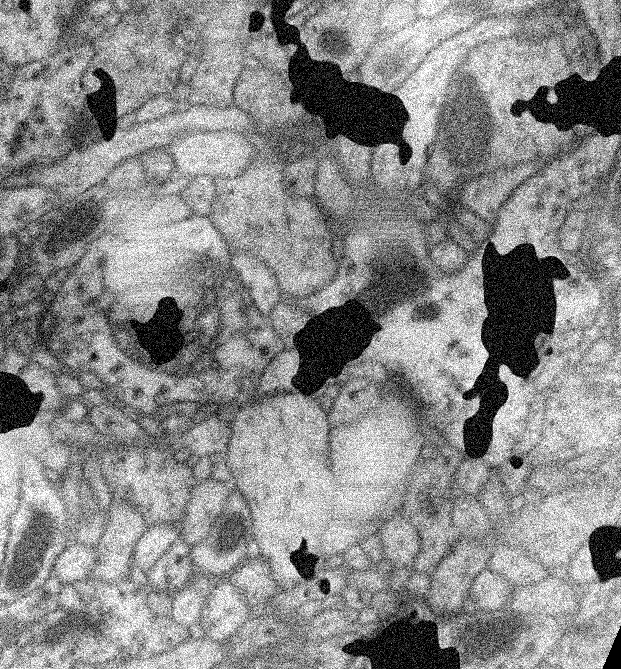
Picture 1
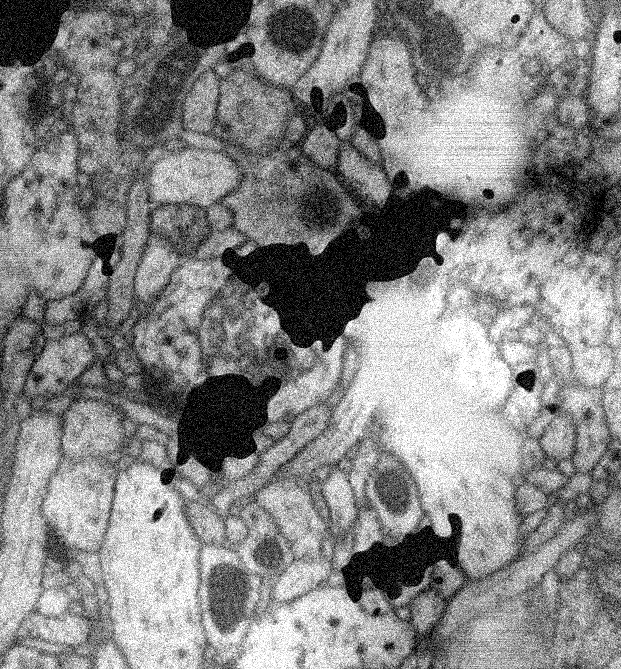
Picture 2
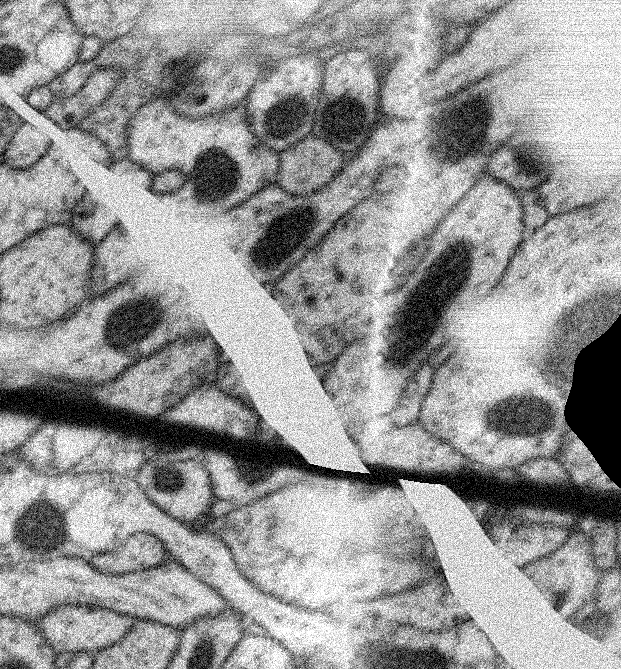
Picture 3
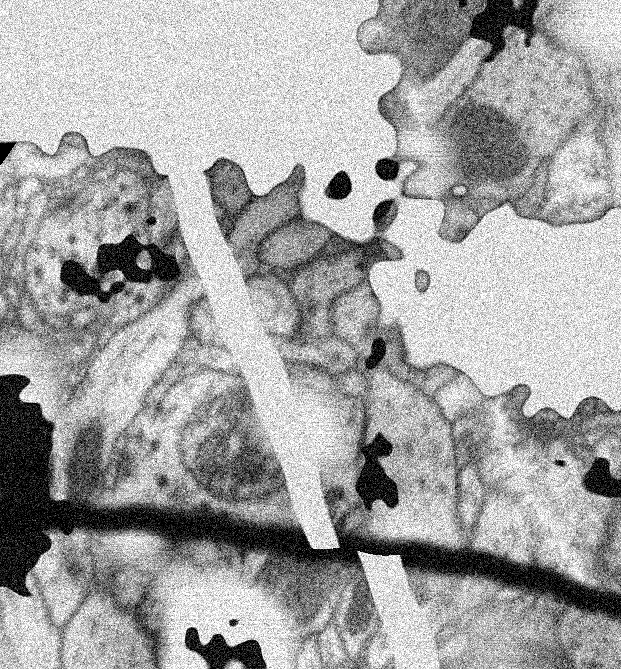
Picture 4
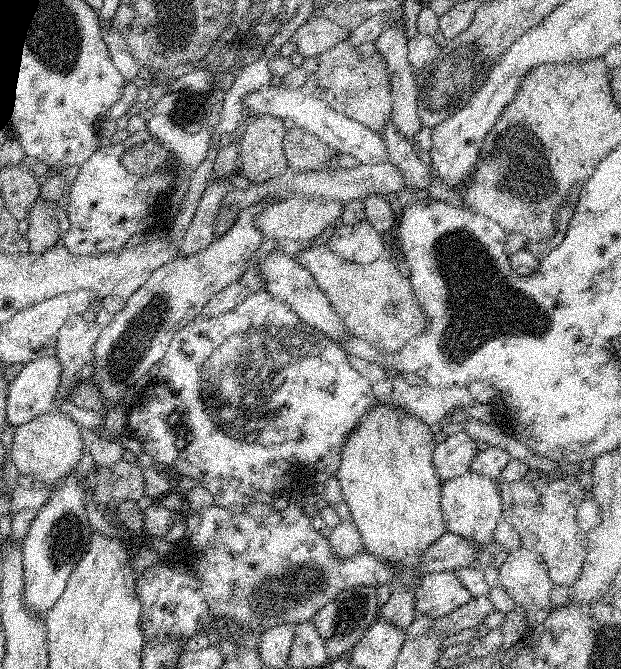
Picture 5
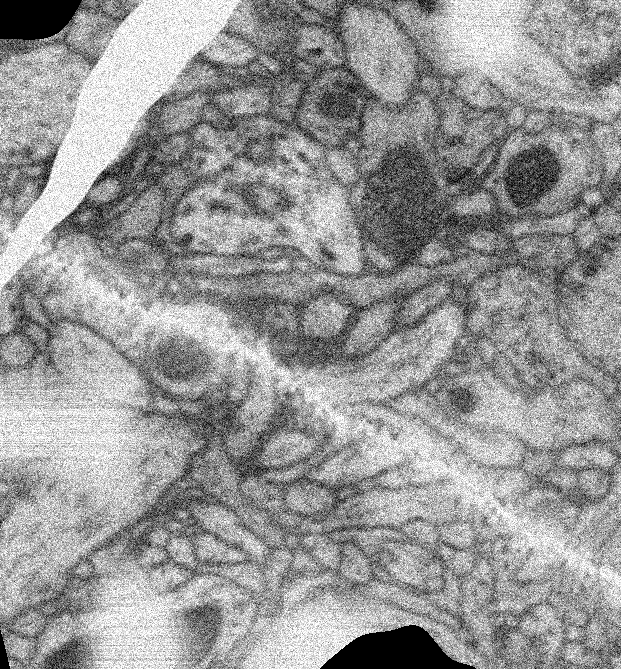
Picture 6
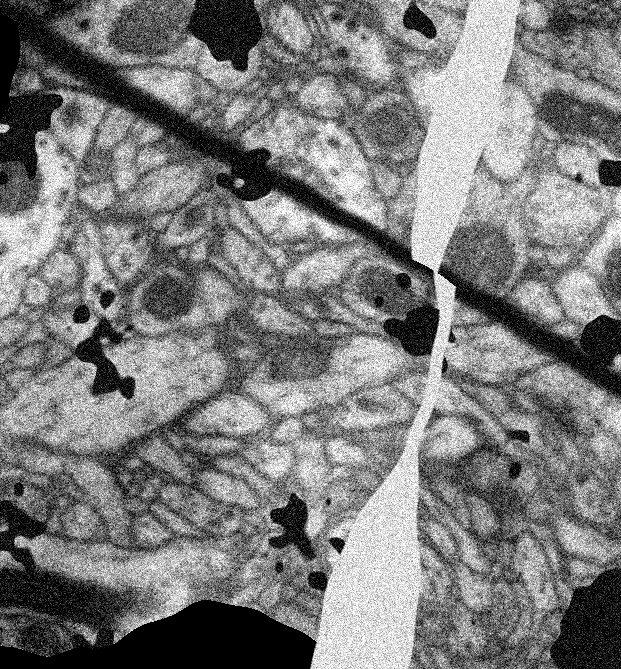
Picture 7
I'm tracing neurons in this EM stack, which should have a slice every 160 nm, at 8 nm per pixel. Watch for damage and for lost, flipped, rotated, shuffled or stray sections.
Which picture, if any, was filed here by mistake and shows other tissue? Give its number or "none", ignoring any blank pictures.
3

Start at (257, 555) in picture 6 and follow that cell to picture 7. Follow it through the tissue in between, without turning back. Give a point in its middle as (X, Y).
(156, 453)

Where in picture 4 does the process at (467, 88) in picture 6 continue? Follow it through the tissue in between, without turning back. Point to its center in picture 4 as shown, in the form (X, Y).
(233, 187)

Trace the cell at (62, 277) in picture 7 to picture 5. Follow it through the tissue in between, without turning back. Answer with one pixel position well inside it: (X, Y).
(345, 541)

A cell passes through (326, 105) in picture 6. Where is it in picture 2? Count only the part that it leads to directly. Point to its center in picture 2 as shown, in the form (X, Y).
(186, 226)

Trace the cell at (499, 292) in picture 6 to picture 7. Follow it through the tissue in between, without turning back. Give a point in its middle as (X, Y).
(592, 394)

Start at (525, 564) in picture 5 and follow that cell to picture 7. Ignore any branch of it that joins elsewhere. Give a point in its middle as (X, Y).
(229, 491)

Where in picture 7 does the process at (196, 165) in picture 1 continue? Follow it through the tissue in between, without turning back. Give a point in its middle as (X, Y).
(506, 122)

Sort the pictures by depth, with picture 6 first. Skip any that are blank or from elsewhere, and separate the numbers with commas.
6, 7, 2, 1, 5, 4

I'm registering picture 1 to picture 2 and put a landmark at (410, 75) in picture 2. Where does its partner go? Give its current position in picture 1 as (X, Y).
(417, 134)

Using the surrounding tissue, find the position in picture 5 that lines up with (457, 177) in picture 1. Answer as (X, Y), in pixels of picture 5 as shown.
(514, 196)

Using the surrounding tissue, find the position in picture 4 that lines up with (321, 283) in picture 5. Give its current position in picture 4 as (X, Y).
(315, 310)

